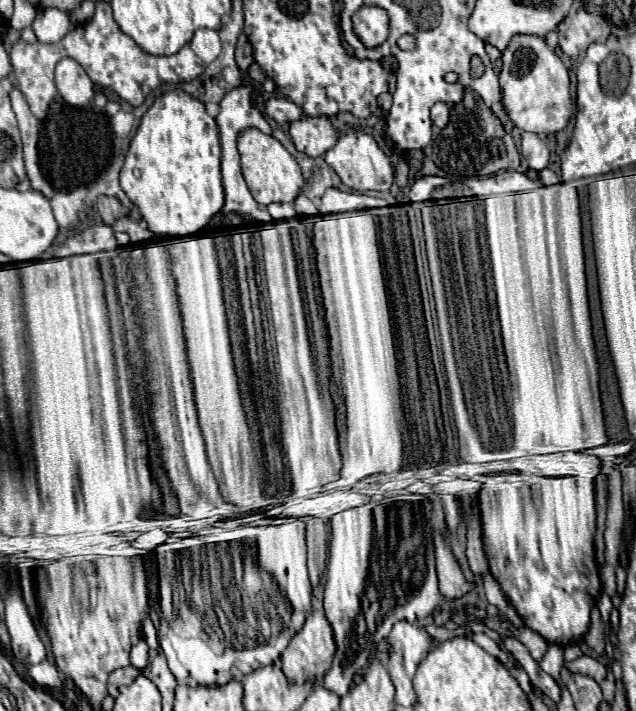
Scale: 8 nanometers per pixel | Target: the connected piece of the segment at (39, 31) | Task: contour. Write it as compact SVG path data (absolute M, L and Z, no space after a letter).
M42 9L36 13L32 29L36 33L36 37L42 43L56 43L64 37L64 33L72 27L74 23L70 21L66 11L60 9Z

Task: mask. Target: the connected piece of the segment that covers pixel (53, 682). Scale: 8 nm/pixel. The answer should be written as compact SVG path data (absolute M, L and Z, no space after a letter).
M44 661L38 665L28 665L26 668L29 676L36 684L48 686L61 692L64 691L55 665L50 664L48 661Z

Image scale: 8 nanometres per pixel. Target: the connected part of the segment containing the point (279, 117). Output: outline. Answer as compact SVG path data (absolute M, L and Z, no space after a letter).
M272 97L268 103L266 103L266 111L268 115L278 121L278 123L292 123L296 119L304 119L304 109L288 99L280 99L280 97Z

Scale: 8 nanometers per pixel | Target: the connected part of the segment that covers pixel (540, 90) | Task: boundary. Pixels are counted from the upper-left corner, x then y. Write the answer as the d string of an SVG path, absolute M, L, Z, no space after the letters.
M536 35L512 37L506 51L502 53L500 89L502 89L502 105L512 123L520 131L530 131L548 137L562 131L572 117L568 69L542 37Z

